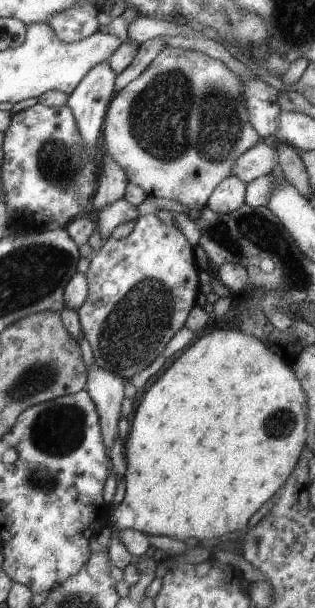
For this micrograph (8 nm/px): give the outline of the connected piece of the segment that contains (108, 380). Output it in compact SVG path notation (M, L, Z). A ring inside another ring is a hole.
M93 361L93 368L89 370L85 390L89 392L97 404L99 418L102 423L103 442L111 446L117 436L118 422L121 418L121 402L124 398L124 378L103 370Z

